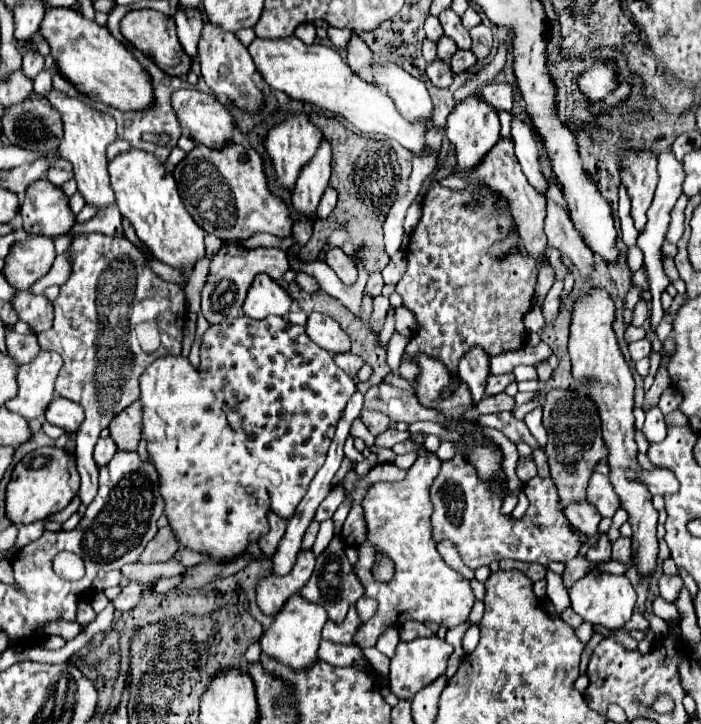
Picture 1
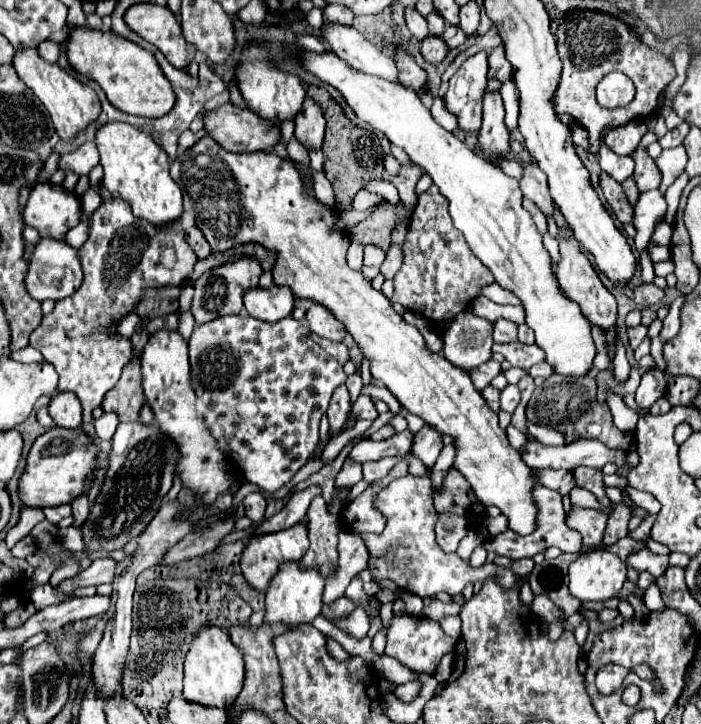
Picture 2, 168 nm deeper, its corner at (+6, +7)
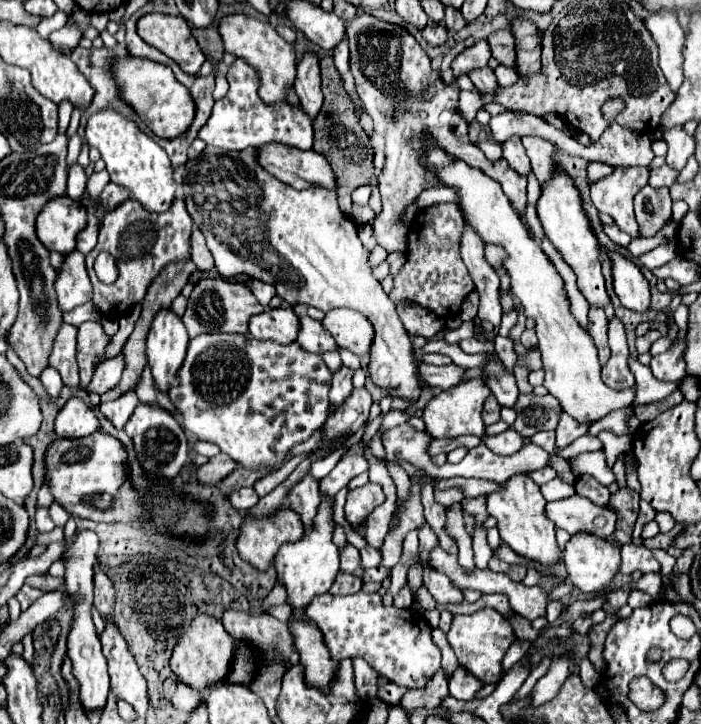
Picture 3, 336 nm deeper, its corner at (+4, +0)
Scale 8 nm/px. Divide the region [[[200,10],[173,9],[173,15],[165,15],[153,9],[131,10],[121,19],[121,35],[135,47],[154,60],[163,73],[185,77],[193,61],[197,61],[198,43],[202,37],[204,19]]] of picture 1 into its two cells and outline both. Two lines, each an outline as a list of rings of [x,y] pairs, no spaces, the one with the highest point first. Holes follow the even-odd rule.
[[[153,9],[131,10],[121,19],[121,35],[135,47],[154,60],[155,65],[163,73],[174,77],[185,77],[193,61],[185,53],[176,33],[173,15],[165,15]]]
[[[173,9],[173,20],[176,24],[176,33],[180,41],[180,46],[192,61],[197,61],[198,43],[202,37],[204,19],[200,10]]]

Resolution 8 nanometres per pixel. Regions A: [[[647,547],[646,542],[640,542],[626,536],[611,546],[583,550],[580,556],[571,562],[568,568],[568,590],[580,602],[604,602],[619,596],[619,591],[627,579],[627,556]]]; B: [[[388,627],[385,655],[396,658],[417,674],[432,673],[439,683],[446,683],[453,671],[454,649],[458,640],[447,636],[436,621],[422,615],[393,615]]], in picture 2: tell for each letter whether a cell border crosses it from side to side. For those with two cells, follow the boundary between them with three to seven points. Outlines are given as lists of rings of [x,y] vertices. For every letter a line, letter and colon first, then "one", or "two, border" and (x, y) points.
A: two, border (601, 547), (616, 553), (625, 562)
B: two, border (453, 651), (448, 651), (438, 661), (433, 674)

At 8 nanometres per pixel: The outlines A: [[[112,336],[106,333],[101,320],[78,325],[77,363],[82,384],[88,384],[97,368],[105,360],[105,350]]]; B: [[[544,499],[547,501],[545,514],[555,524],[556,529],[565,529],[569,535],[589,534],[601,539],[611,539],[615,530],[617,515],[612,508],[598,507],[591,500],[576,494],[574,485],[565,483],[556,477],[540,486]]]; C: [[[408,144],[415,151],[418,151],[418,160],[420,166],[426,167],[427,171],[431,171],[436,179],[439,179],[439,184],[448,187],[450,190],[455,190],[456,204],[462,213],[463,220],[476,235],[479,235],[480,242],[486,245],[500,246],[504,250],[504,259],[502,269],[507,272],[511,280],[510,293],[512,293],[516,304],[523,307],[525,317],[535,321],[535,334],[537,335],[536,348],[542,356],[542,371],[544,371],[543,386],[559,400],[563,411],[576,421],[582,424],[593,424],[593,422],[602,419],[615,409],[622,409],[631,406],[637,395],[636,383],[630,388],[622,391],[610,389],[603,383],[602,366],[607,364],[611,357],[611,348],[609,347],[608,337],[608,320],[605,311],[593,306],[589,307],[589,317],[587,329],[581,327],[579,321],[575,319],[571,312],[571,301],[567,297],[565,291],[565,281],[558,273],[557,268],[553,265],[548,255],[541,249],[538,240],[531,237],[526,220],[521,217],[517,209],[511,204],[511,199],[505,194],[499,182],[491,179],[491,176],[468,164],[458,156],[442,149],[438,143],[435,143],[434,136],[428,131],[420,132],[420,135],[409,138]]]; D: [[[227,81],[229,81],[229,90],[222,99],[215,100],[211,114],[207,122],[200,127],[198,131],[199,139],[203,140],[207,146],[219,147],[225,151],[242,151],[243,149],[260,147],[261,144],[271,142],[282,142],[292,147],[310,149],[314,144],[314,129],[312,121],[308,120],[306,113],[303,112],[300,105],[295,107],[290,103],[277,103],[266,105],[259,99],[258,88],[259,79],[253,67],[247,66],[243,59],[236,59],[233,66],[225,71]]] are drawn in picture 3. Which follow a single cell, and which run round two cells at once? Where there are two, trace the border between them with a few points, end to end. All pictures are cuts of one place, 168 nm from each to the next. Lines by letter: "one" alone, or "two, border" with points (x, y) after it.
A: one
B: two, border (575, 494), (561, 499), (547, 502)
C: two, border (586, 330), (594, 341), (597, 356), (602, 365)
D: one

